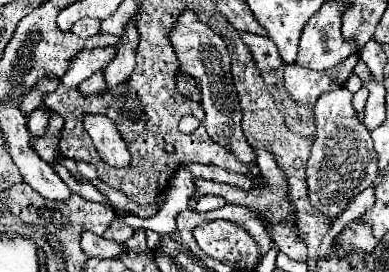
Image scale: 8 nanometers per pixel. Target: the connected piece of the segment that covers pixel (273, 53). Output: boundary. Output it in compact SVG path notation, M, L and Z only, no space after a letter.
M241 33L241 37L247 43L247 47L251 49L261 73L267 69L277 69L281 65L279 51L269 37L259 37L259 35L251 35L251 33Z

